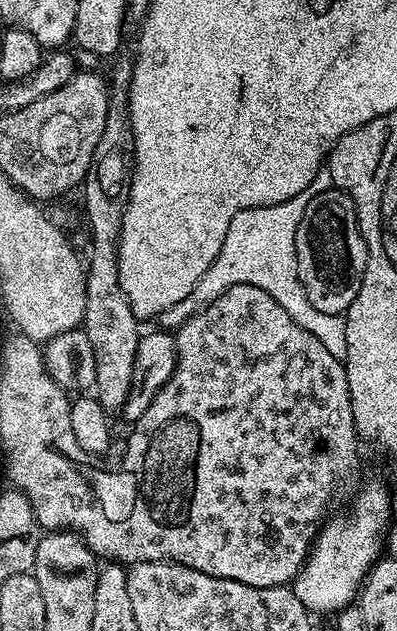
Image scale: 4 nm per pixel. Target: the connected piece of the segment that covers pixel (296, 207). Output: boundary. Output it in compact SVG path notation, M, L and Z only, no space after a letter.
M323 169L311 181L303 193L291 197L282 203L270 207L255 207L252 211L240 211L231 221L227 229L227 237L219 257L211 261L211 269L199 277L199 285L179 305L171 305L159 317L162 328L176 329L185 324L193 315L215 301L227 289L235 285L255 285L255 289L263 289L263 293L271 293L283 309L287 309L287 317L295 321L311 337L319 337L319 342L331 353L331 357L344 361L347 357L347 337L345 336L345 320L339 315L319 313L311 301L307 301L307 293L299 281L297 268L297 254L295 253L295 233L299 229L299 221L311 201L311 197L318 191L328 191L333 187L333 178L328 169Z

